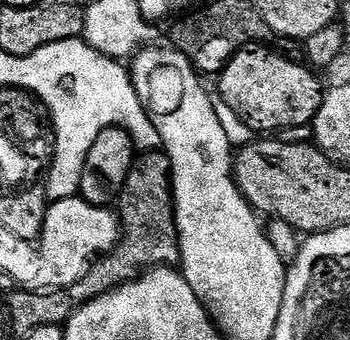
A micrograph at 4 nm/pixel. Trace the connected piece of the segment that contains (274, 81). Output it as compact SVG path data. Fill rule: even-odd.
M264 45L243 47L219 72L223 106L234 112L254 133L283 133L295 127L308 127L322 105L325 88L320 88L319 81L312 76L315 74L303 62L295 63L260 46Z

